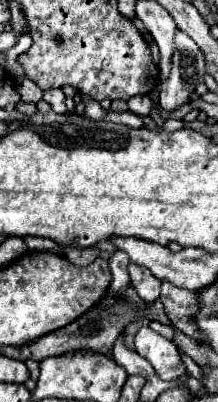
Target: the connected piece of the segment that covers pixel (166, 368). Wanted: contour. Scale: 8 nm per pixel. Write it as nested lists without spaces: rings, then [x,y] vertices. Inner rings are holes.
[[[142,325],[134,337],[134,345],[136,351],[150,361],[158,377],[162,377],[164,381],[174,381],[176,377],[184,375],[186,367],[180,359],[180,351],[174,341],[168,341],[160,333]]]

